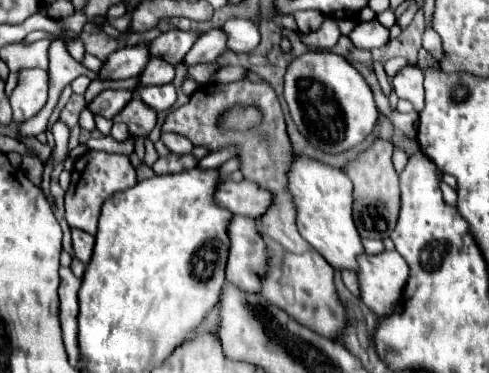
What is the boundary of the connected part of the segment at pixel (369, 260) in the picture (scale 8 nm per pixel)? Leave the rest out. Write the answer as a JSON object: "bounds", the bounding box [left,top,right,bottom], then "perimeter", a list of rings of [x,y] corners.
{"bounds":[358,250,408,316],"perimeter":[[[396,250],[358,256],[360,298],[378,316],[390,314],[398,304],[406,278],[408,264]]]}

